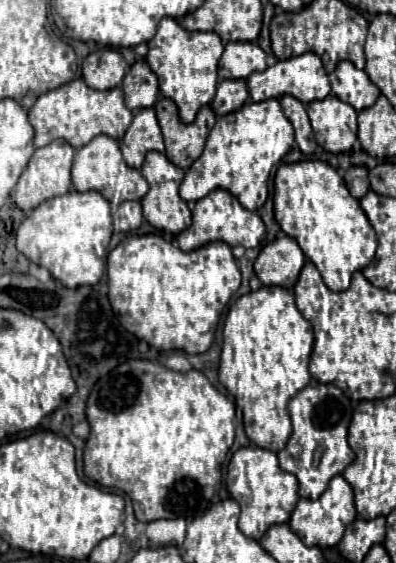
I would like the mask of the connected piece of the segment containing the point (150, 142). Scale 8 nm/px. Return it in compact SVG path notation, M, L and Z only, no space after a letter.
M153 107L141 109L133 117L125 137L121 139L121 151L123 151L123 159L127 161L127 165L135 169L141 167L149 151L165 151L161 127L159 127Z

